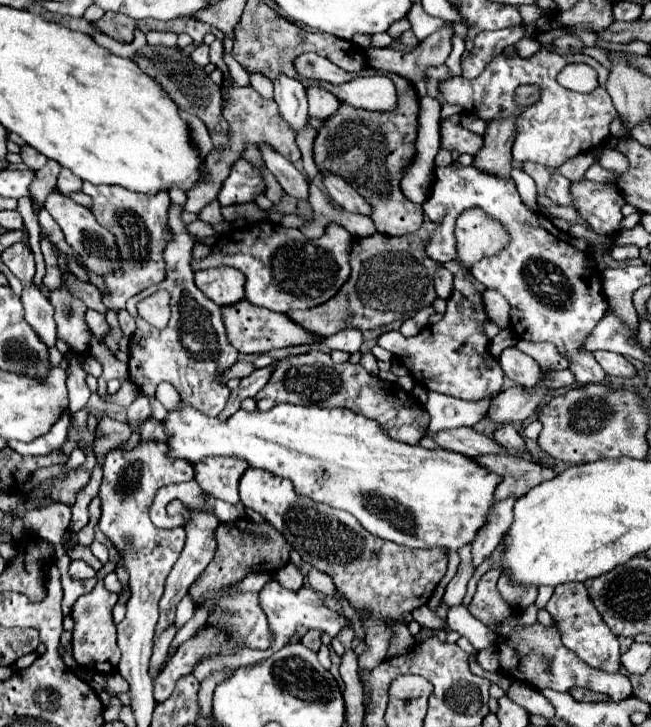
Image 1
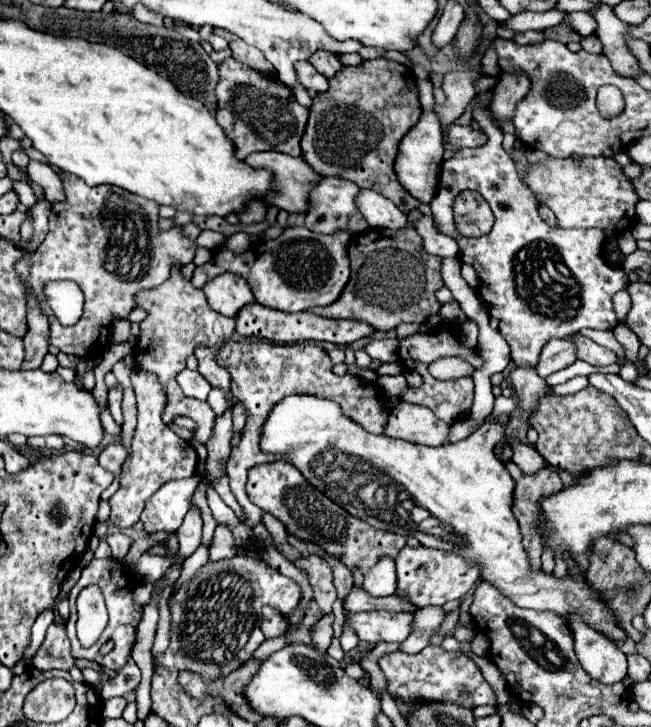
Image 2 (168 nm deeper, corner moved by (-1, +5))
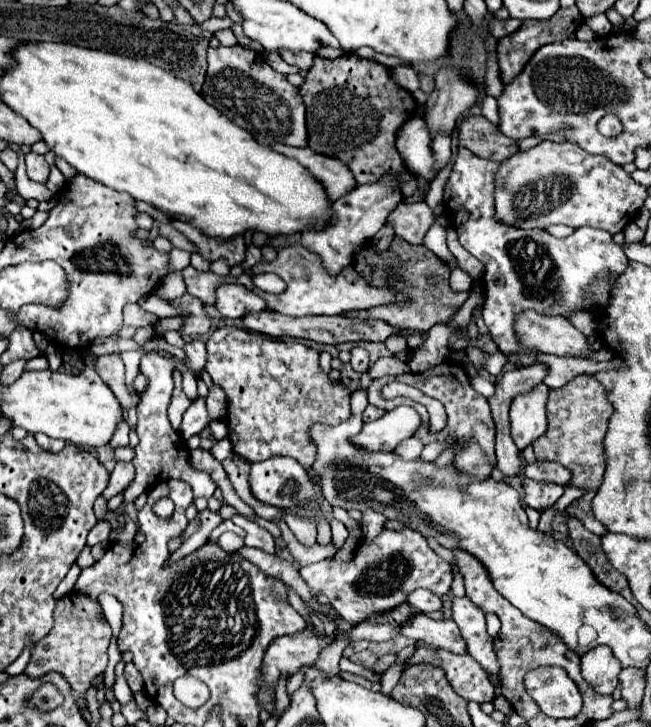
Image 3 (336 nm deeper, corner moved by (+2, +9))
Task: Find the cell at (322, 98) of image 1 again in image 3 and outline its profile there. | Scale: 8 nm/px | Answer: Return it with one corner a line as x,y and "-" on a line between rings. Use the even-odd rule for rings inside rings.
283,52
281,58
283,58
287,64
297,66
301,74
307,74
309,68
313,66
313,54
309,54
309,52

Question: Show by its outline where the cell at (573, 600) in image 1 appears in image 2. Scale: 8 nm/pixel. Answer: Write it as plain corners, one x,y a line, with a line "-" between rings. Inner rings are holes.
572,616
570,630
576,642
576,656
586,674
602,684
616,684
626,678
626,654
606,636

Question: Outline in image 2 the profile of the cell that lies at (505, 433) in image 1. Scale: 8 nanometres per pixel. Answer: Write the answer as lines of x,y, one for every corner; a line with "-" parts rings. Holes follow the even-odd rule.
520,442
512,444
512,462
516,462
526,474
536,474
540,468
546,468
546,460
536,452
536,448

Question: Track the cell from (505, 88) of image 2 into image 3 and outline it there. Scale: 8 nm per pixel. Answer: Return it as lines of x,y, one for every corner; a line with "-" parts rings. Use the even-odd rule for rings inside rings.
571,6
567,10
559,10
555,16
551,16
549,20
525,20
523,26
513,32
511,36
505,36
497,42
497,60
499,60
499,70
501,70
501,80
503,84
509,84
517,74
521,74
521,68
525,68
525,64
529,62
529,58
543,46
543,44
551,44
551,42
563,42
567,40
571,34
575,34
575,30
583,24
581,12
577,12
577,6

